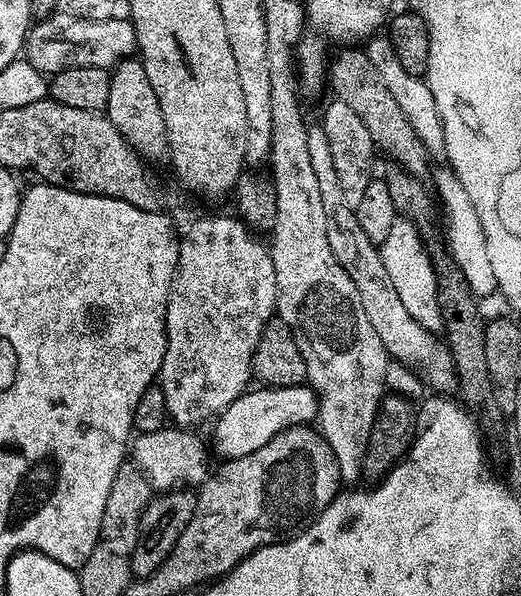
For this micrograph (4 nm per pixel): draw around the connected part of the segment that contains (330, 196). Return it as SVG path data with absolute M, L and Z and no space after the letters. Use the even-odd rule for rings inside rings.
M310 128L307 135L307 155L311 155L311 168L315 170L319 191L323 198L323 215L327 215L327 243L331 243L331 251L335 259L347 271L351 283L355 283L355 291L359 291L359 303L363 303L363 311L375 335L379 335L379 343L388 351L390 358L409 369L414 369L437 395L449 395L457 389L457 378L453 371L453 356L444 340L433 338L430 330L424 329L419 322L411 319L407 307L399 299L399 291L395 291L395 283L391 283L391 275L387 275L387 267L383 267L383 259L378 246L367 239L363 227L359 227L359 219L354 206L343 199L343 187L339 187L339 175L335 175L335 163L331 160L331 145L327 143L324 128Z

